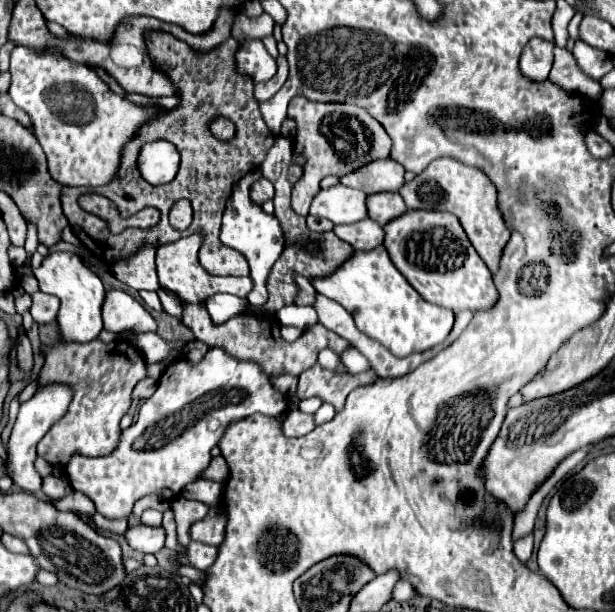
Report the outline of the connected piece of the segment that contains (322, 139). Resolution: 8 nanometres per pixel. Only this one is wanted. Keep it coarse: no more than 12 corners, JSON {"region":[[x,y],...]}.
{"region":[[294,97],[304,157],[292,209],[306,217],[326,175],[390,155],[390,137],[348,103]]}

